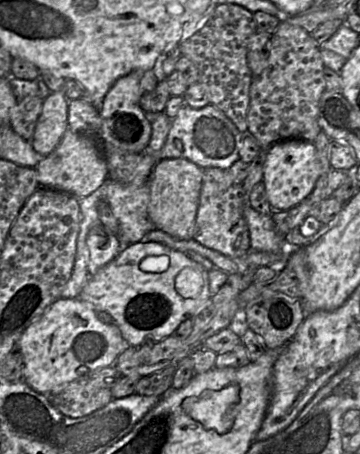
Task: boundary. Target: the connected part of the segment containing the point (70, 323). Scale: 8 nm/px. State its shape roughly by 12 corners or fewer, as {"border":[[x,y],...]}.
{"border":[[54,301],[16,345],[43,395],[114,365],[119,327]]}

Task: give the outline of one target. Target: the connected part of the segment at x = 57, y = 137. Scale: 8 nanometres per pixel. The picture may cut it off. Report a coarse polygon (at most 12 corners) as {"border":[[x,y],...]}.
{"border":[[62,91],[44,99],[31,140],[49,155],[68,128]]}

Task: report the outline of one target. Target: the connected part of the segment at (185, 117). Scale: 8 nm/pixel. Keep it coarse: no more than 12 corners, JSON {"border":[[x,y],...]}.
{"border":[[212,104],[184,105],[168,159],[227,170],[245,133]]}

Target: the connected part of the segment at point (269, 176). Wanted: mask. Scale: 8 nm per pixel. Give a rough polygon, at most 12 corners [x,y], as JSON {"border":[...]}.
{"border":[[313,142],[271,145],[263,168],[273,211],[306,199],[321,175]]}

